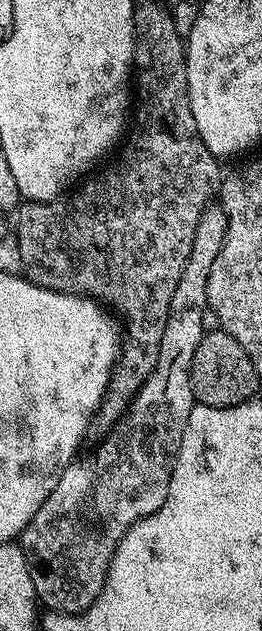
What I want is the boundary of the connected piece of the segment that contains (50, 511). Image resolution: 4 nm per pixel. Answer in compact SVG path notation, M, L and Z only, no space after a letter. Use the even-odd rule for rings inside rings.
M209 205L198 221L186 269L182 269L182 277L178 277L178 289L174 289L174 297L170 297L170 313L166 317L166 329L162 333L158 361L148 375L148 380L133 397L123 419L101 438L104 440L97 445L96 452L68 464L68 468L60 475L58 485L54 485L50 497L42 501L34 517L30 517L18 536L26 565L30 569L30 581L34 581L36 598L43 606L44 603L48 606L49 612L81 615L83 611L90 609L90 605L94 605L94 601L102 593L112 558L122 537L137 521L150 517L150 513L158 513L158 509L162 509L162 501L166 501L170 477L172 470L176 468L176 458L182 445L182 433L186 433L186 421L190 421L194 406L192 358L205 332L202 325L206 310L204 290L208 284L210 265L214 265L214 257L218 257L222 249L227 228L228 218L224 208Z

